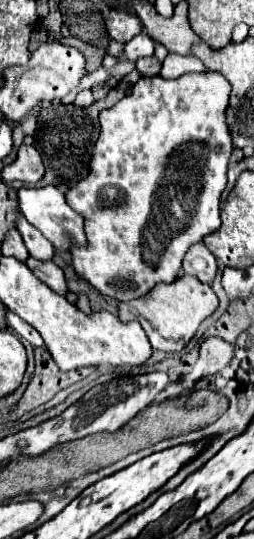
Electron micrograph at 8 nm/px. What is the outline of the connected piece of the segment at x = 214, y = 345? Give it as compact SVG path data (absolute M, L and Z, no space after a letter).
M207 338L199 348L199 358L205 362L205 374L215 374L233 358L233 344L221 338Z

